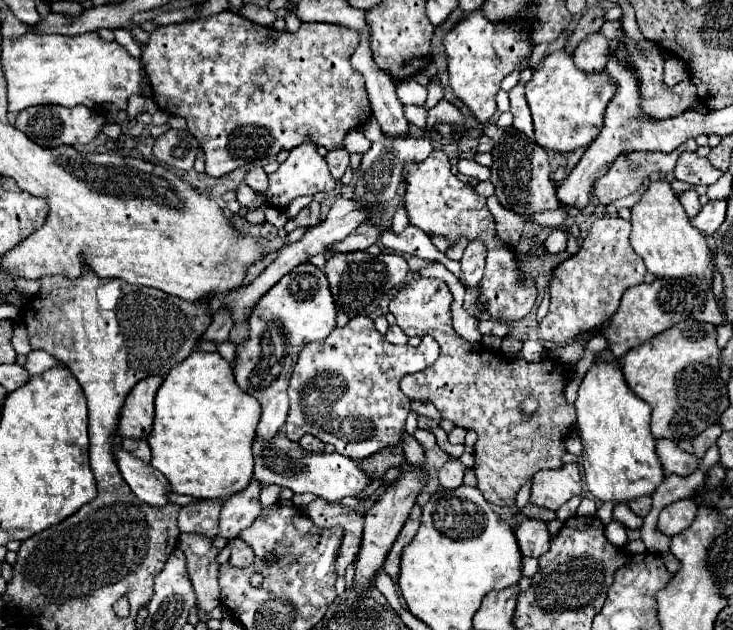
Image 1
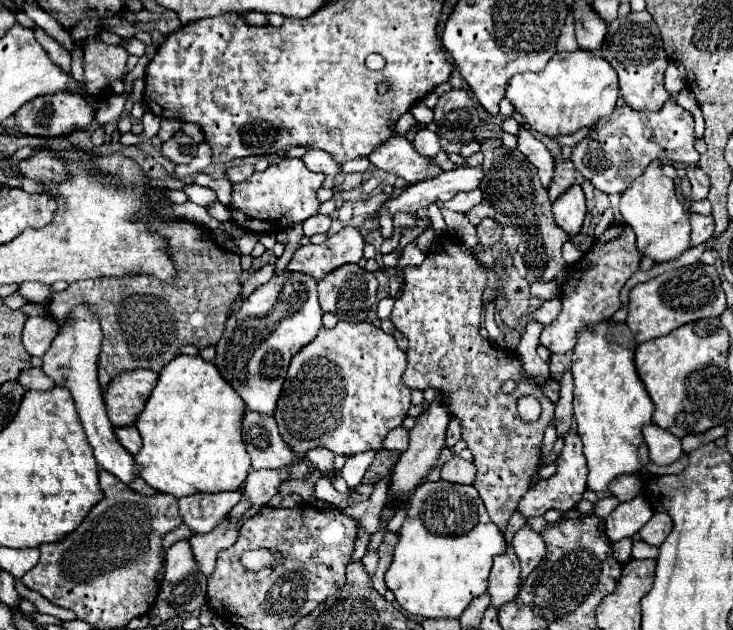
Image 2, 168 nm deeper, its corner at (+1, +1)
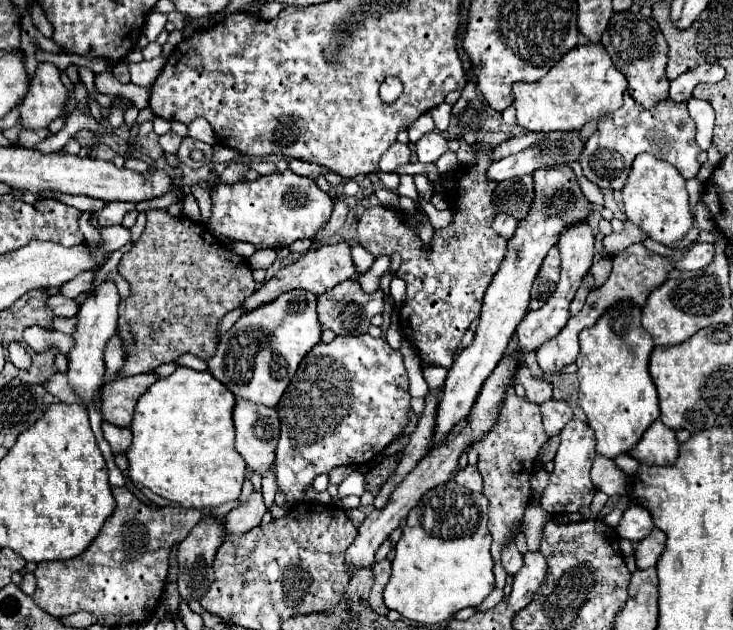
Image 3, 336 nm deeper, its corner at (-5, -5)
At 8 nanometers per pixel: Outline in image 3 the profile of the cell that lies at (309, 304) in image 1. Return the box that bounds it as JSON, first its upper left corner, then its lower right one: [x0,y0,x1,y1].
[207,291,321,407]

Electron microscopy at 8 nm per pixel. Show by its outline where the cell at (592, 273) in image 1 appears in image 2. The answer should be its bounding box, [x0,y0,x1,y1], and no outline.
[541,225,641,353]

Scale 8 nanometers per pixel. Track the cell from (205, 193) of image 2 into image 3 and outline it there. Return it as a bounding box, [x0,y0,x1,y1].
[181,193,201,223]

